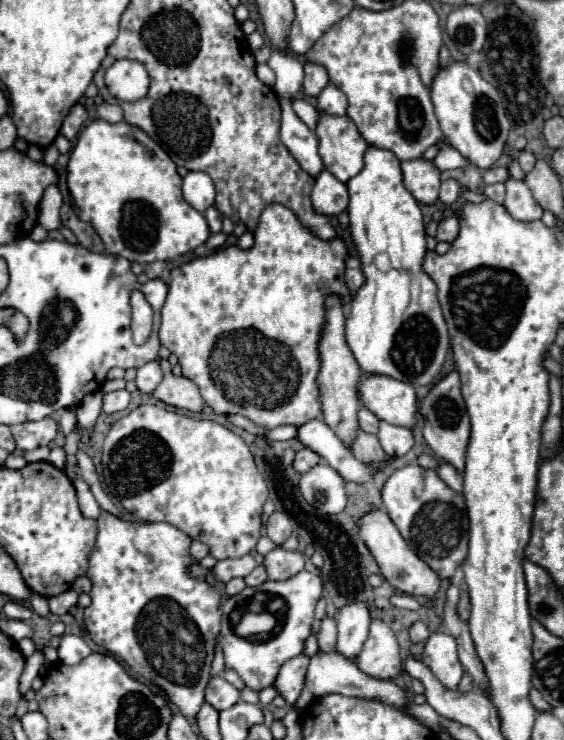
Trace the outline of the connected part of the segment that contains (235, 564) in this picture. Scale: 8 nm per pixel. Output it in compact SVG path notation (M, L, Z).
M247 554L243 558L227 558L227 560L217 562L215 568L213 568L213 572L215 572L217 580L229 582L235 576L241 576L241 578L249 576L255 570L255 566L257 566L255 558L251 554Z

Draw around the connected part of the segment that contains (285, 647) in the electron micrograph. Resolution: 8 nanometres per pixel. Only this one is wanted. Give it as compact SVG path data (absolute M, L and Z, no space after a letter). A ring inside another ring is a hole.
M301 570L299 574L291 576L289 580L283 582L273 582L267 580L255 588L245 588L241 594L231 596L223 602L223 620L221 620L221 646L225 654L225 666L233 668L243 682L253 688L253 690L263 690L275 682L275 676L281 668L283 662L299 656L303 652L303 642L311 634L311 624L313 624L313 614L315 614L315 604L321 598L323 584L321 578L313 572ZM231 612L269 612L277 616L277 620L283 618L283 624L279 626L281 630L271 636L265 642L255 642L249 638L239 638L233 630L231 624Z

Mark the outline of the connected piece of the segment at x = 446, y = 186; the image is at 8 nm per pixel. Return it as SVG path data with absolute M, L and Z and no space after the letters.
M449 178L449 180L445 180L445 182L441 184L439 200L441 200L443 204L453 204L459 196L461 196L461 184L459 184L459 180Z

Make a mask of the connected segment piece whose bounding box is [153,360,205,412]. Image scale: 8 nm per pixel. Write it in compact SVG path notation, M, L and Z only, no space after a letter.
M161 360L161 368L163 368L163 380L155 388L153 396L169 406L185 408L191 412L201 412L205 402L199 394L199 388L185 376L175 376L171 372L171 364L167 360Z

